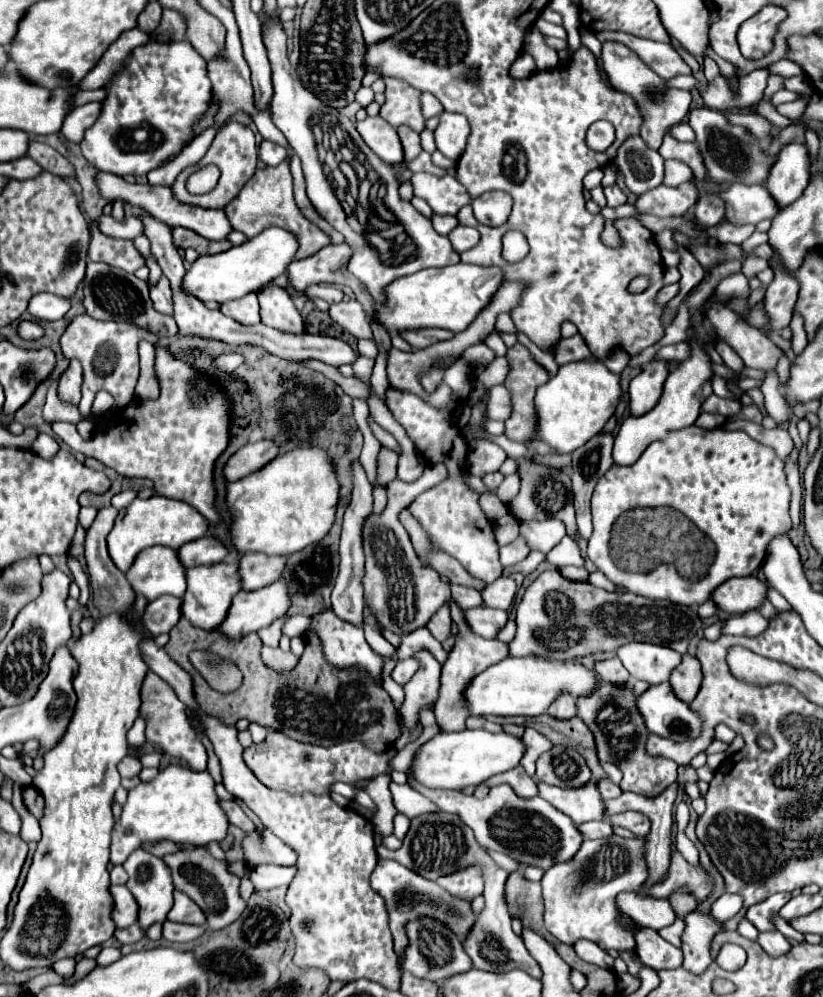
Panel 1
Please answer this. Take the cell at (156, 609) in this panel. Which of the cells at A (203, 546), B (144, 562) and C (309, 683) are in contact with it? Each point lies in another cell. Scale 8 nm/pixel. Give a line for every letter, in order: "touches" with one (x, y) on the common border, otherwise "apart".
A: apart
B: touches (165, 594)
C: touches (174, 625)

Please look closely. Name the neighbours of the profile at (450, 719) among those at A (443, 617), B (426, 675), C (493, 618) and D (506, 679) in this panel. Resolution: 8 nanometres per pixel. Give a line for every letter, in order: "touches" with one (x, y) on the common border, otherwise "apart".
A: touches (450, 611)
B: touches (439, 684)
C: touches (474, 631)
D: touches (472, 679)

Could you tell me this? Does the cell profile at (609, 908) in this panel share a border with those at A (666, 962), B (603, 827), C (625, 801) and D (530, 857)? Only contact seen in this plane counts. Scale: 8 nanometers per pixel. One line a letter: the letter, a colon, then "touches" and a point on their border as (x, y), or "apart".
A: touches (634, 941)
B: touches (598, 838)
C: touches (645, 860)
D: touches (567, 860)

